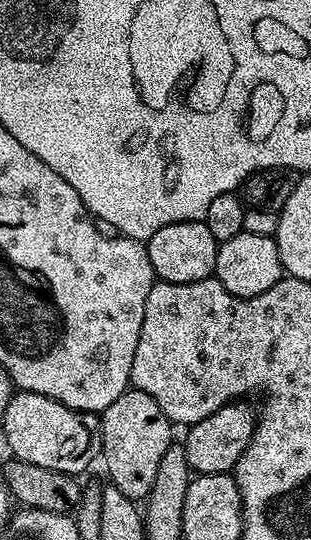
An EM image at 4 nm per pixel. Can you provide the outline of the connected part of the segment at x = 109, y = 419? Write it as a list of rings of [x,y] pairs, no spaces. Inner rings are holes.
[[[130,387],[111,406],[107,406],[99,416],[101,422],[101,456],[109,471],[108,483],[123,490],[127,498],[134,502],[146,499],[155,486],[155,474],[159,474],[159,461],[167,454],[169,445],[174,443],[174,425],[159,410],[159,402],[151,394],[143,394]]]

